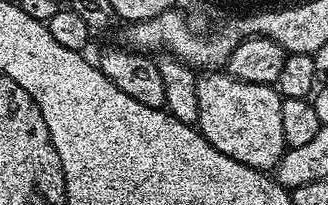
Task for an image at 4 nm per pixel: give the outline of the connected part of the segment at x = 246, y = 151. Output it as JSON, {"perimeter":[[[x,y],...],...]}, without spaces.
{"perimeter":[[[204,73],[196,80],[198,85],[198,121],[195,126],[200,134],[218,149],[218,153],[226,153],[226,157],[234,157],[242,165],[253,167],[256,171],[271,172],[285,153],[282,137],[282,96],[275,86],[250,85],[246,81],[238,81],[227,73]]]}

